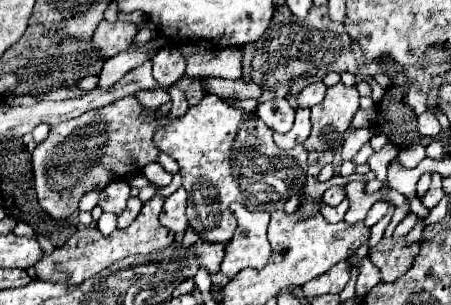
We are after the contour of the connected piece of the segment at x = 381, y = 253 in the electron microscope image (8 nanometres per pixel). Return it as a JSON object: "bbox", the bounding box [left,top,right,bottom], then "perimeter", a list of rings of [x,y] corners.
{"bbox":[369,240,419,282],"perimeter":[[[381,240],[369,254],[371,262],[381,270],[381,280],[393,282],[397,280],[403,272],[409,270],[413,264],[413,258],[417,254],[419,242],[415,244],[405,244],[405,240]]]}

